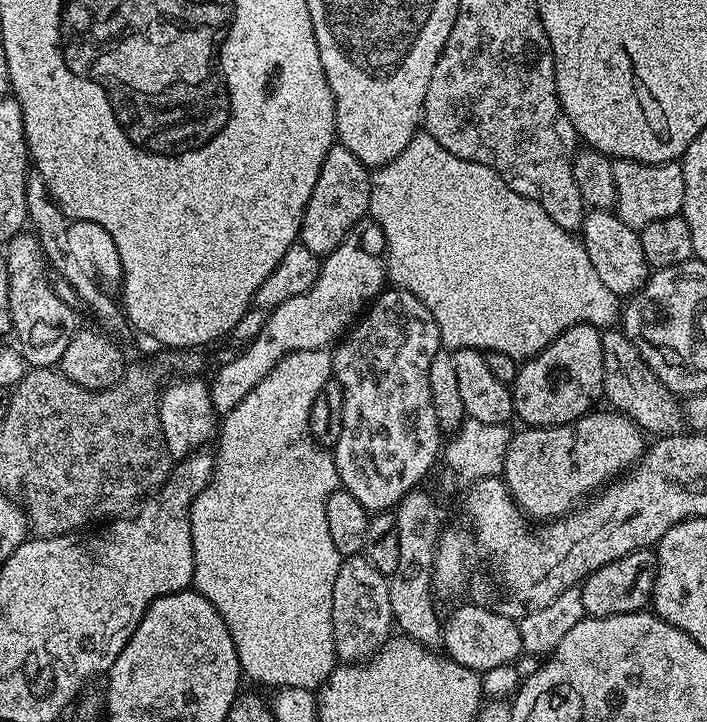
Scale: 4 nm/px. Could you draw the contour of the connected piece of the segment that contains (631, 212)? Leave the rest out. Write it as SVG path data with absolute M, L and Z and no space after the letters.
M613 159L612 169L616 195L614 211L619 220L626 222L626 226L639 230L650 226L650 222L658 222L658 218L670 218L683 213L686 178L679 163L643 164L633 160Z

